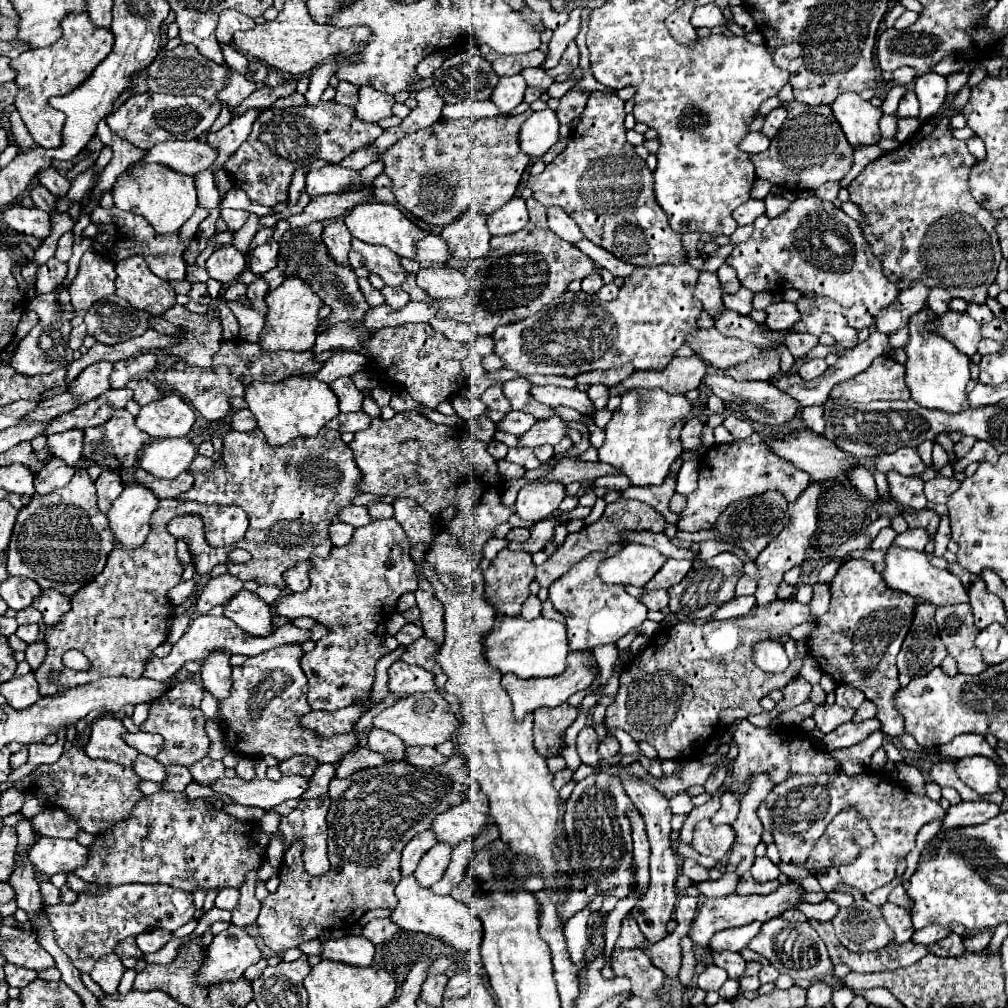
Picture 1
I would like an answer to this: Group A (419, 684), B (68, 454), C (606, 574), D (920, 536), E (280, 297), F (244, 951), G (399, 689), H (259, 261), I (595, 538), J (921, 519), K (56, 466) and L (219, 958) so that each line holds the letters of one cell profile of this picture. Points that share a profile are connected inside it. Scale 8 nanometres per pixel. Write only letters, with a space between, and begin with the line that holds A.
A G
B
C
D
E
F L
H
I
J
K

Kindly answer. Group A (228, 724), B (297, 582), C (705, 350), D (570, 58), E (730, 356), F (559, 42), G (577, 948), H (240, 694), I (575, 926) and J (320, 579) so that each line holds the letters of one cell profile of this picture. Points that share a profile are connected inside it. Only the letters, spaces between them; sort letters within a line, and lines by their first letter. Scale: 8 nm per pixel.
A H
B
C E
D
F
G I
J

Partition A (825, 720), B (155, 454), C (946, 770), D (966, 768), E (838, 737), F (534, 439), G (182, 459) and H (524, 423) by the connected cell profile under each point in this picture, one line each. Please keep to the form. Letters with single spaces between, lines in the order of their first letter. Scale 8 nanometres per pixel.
A
B G
C
D
E
F
H

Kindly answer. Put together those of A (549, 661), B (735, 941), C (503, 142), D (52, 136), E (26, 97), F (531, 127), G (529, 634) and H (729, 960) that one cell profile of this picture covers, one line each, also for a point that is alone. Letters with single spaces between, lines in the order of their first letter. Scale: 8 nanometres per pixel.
A G
B
C
D E
F
H

